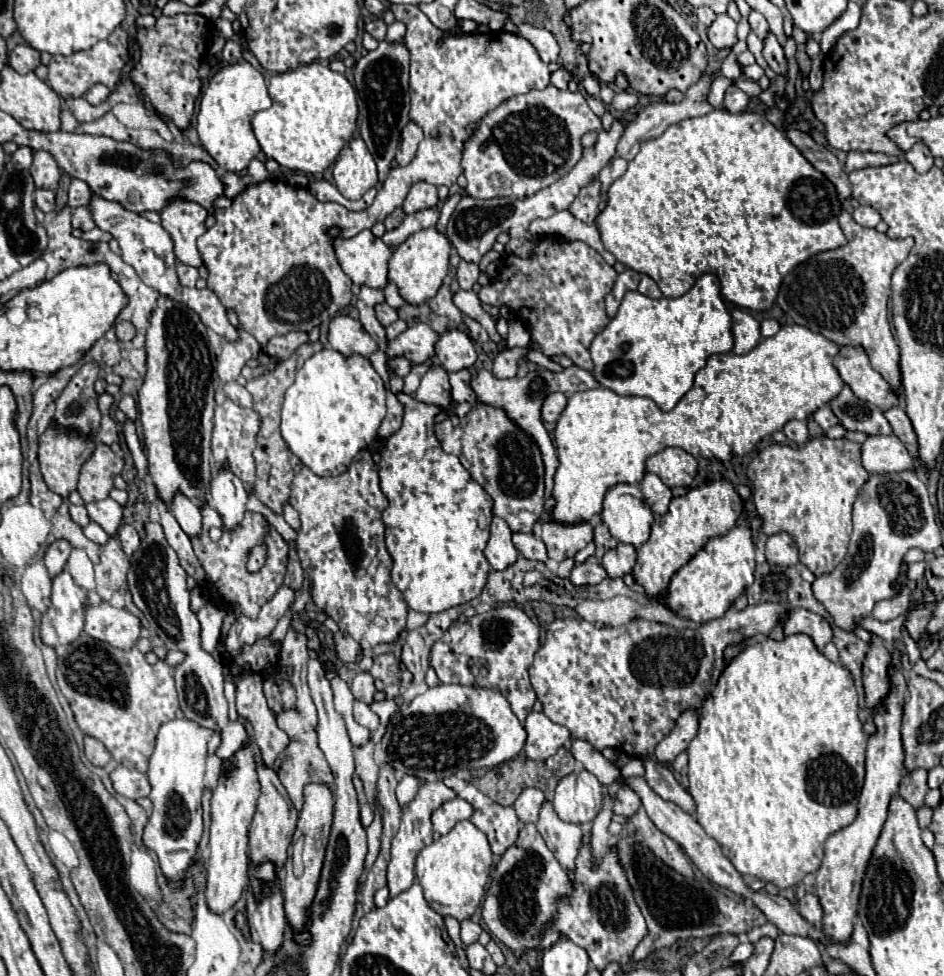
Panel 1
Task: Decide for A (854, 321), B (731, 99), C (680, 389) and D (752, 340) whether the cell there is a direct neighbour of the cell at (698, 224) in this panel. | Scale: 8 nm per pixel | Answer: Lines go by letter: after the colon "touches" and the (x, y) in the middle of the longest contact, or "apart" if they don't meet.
A: touches (817, 253)
B: touches (734, 112)
C: touches (693, 285)
D: touches (744, 309)

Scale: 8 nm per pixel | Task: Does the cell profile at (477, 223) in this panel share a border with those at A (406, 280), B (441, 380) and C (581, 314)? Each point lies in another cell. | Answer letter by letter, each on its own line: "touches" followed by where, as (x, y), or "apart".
A: touches (449, 242)
B: apart
C: touches (522, 256)

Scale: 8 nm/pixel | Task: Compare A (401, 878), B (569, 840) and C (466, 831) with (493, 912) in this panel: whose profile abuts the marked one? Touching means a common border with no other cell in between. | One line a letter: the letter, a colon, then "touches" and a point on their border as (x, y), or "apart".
A: apart
B: touches (549, 848)
C: touches (483, 897)

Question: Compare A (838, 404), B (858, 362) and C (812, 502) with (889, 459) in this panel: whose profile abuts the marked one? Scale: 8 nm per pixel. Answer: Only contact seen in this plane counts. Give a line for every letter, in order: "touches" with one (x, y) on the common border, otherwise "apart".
A: touches (880, 434)
B: apart
C: touches (861, 461)

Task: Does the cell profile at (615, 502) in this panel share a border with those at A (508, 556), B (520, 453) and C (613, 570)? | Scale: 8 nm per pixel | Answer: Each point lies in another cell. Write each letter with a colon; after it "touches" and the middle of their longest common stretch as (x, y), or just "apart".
A: apart
B: apart
C: touches (628, 544)

